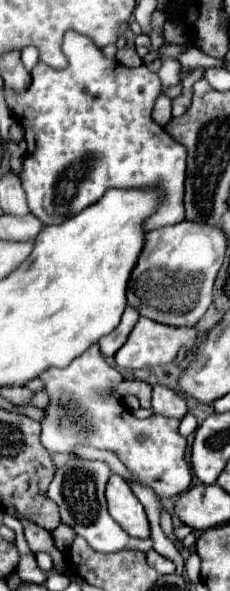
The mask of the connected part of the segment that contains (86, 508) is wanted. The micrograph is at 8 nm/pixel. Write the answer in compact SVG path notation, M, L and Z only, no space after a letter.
M74 457L68 461L66 467L56 469L54 481L48 487L48 497L60 507L62 523L72 527L76 535L84 537L94 551L100 553L114 553L122 549L136 549L147 552L152 549L153 542L148 539L136 539L130 537L108 513L106 509L106 497L104 497L104 487L110 477L110 467L102 461L88 461Z

